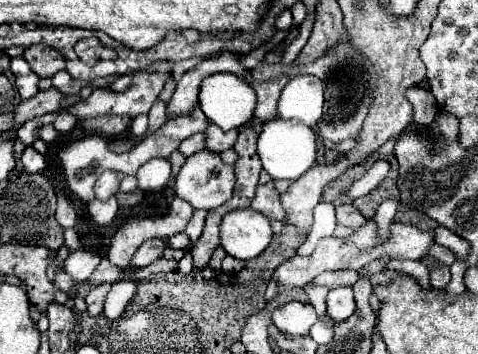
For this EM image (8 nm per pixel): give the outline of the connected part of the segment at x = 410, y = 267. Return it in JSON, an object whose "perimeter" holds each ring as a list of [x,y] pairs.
{"perimeter":[[[392,259],[388,262],[387,268],[390,270],[403,271],[414,278],[418,278],[420,285],[424,289],[432,288],[429,282],[429,270],[419,260]]]}

